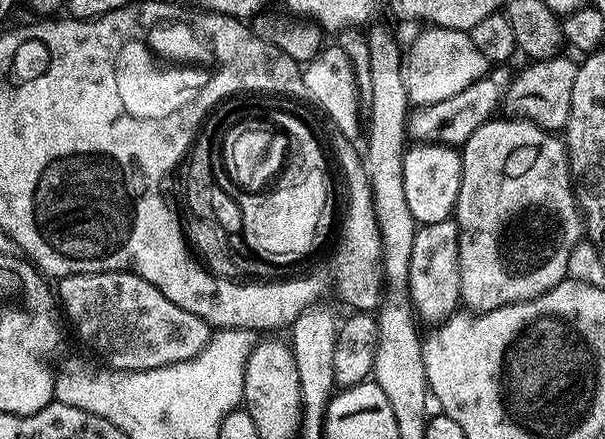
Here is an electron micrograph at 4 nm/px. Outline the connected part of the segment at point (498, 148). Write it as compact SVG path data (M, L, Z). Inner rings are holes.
M499 119L488 120L461 146L461 190L453 213L459 223L461 300L476 314L532 300L568 279L571 255L585 236L585 220L575 196L566 143L532 120Z

